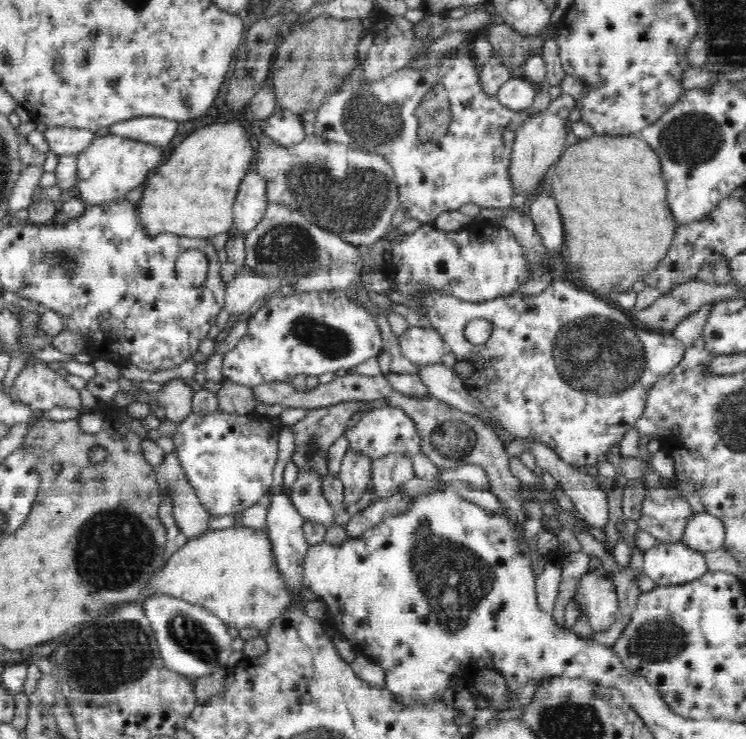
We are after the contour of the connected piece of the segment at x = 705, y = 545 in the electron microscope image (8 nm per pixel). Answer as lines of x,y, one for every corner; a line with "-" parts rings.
694,513
686,522
682,542
694,551
710,552
721,549
726,532
718,517
710,513

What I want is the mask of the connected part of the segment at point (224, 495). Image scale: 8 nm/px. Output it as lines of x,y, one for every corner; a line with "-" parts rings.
220,408
201,415
191,411
182,422
176,424
172,434
176,454
198,499
212,516
239,516
244,509
256,504
268,492
272,484
272,471
278,458
279,431
280,429
274,424
267,423
258,413
240,415
226,413

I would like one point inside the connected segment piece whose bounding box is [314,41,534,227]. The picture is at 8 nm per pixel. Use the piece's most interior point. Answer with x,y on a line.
471,164

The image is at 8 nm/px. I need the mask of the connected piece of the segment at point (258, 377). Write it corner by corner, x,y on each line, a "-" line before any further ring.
330,289
314,291
312,293
294,293
290,296
284,296
279,294
274,294
271,296
268,302
265,302
258,311
252,315
247,321
249,328
247,329
247,334
239,340
239,343
232,348
232,350
224,355
224,360
222,361
222,372
223,377
230,380
236,384
244,385
246,387
254,388
258,386
261,382
268,381
282,381
291,383
291,378
297,374
304,374
308,376
320,376
320,374
326,374
326,372
338,372
338,370
350,370
354,368
356,364
372,358
372,356
377,356
380,350
384,348
384,342
381,336
380,329
374,320
373,313
368,311
362,303
359,301
354,301
346,296
345,289

